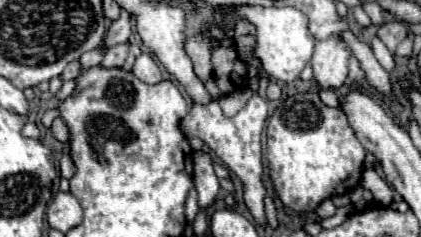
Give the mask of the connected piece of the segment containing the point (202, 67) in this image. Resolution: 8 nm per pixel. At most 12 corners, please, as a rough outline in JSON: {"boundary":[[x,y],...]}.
{"boundary":[[203,33],[185,43],[195,75],[201,81],[213,77],[209,55],[215,41]]}

